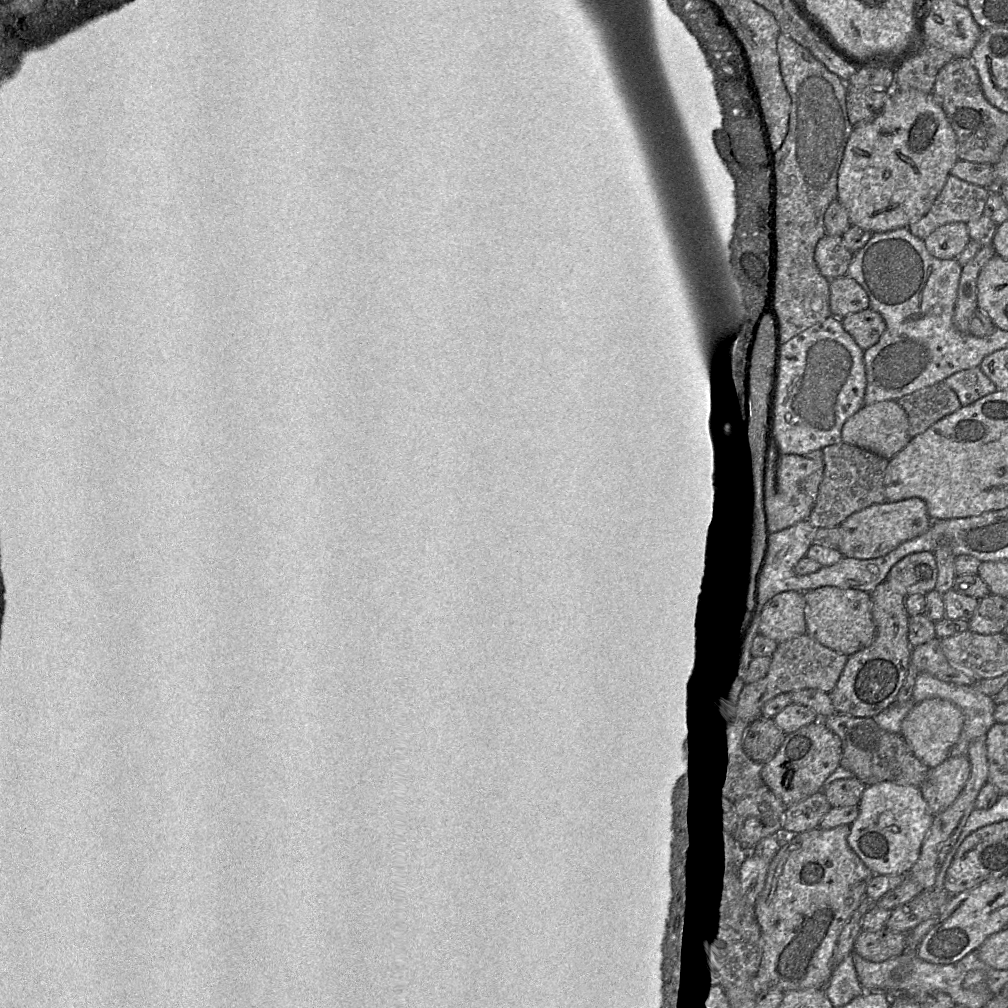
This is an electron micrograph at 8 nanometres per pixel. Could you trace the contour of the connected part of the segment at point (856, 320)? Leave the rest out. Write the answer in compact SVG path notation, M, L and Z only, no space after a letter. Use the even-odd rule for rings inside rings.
M867 308L845 316L842 326L856 344L866 350L880 339L885 330L885 320L878 312Z

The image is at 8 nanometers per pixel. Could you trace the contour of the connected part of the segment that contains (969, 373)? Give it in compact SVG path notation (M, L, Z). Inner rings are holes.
M980 367L956 372L943 381L958 396L962 406L997 390L995 384L981 371Z

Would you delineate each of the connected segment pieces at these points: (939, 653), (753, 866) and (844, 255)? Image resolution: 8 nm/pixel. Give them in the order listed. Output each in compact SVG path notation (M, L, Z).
M938 636L912 648L911 664L919 672L927 672L942 681L966 685L978 681L972 671L951 664L942 650L941 638Z
M752 850L746 852L740 866L740 895L747 896L750 904L756 904L765 887L769 863L768 859L761 858Z
M824 235L815 249L814 259L820 273L829 281L847 276L854 253L844 245L842 236Z

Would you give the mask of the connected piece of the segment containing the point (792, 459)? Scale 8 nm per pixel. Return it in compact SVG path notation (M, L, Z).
M781 454L777 462L775 479L772 480L769 474L766 474L766 512L770 533L780 531L795 522L809 519L816 500L811 499L800 489L800 483L816 469L818 469L818 462L814 459L798 454Z

